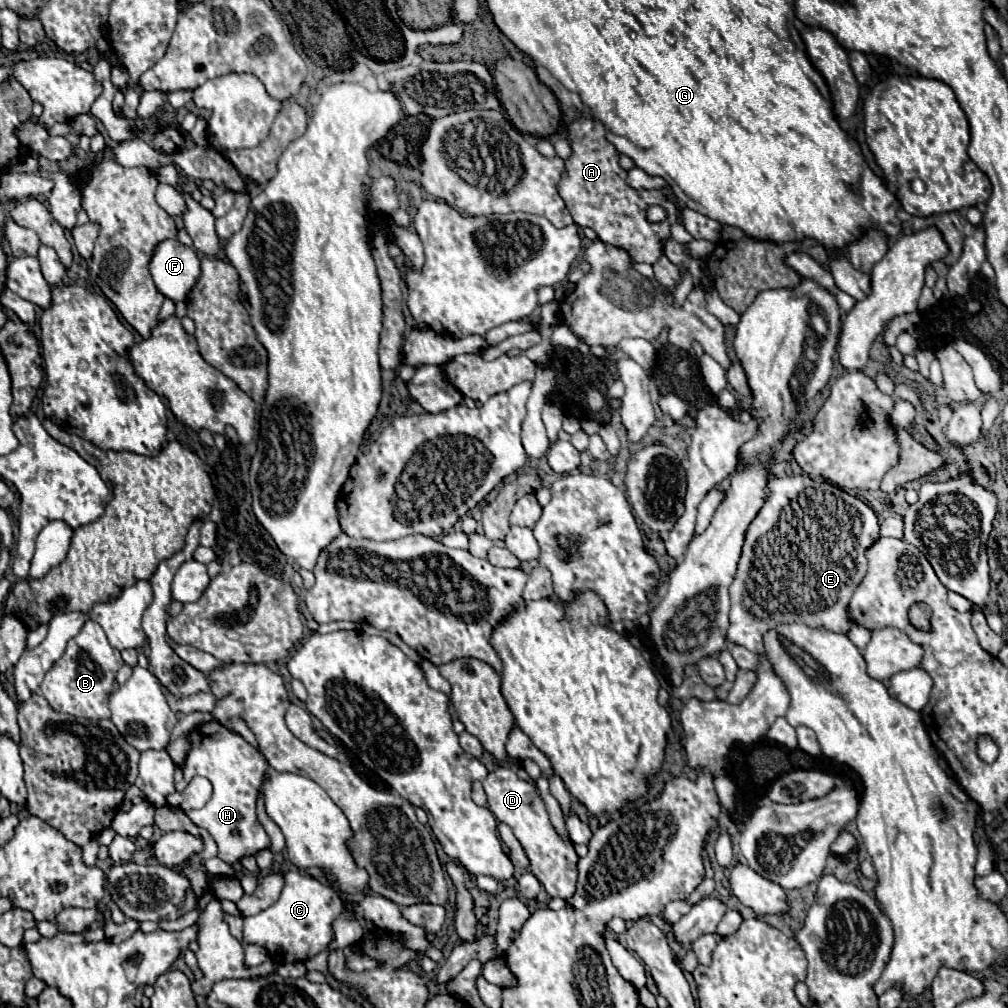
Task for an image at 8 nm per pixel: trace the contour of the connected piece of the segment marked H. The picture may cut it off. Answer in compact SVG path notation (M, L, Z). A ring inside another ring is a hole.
M203 722L189 734L191 748L183 764L183 782L175 784L181 792L195 776L205 776L213 784L213 796L201 810L187 810L187 818L199 828L205 828L219 846L219 858L227 864L235 864L245 856L253 856L263 848L271 846L267 832L255 818L255 794L263 780L263 756L245 738L239 738L233 730L219 722Z

